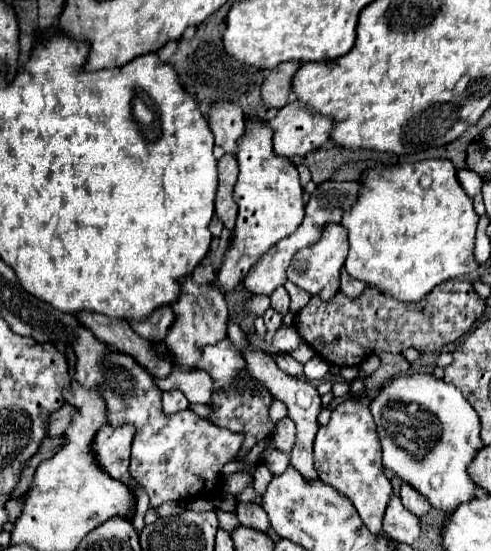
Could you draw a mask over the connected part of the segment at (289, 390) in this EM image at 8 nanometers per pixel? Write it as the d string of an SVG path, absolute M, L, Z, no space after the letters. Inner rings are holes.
M251 343L249 349L245 349L245 361L247 361L247 369L251 375L255 375L255 379L259 379L261 383L265 383L265 387L269 389L269 393L273 395L273 399L279 399L281 403L287 405L289 409L289 417L293 419L295 427L297 427L297 441L295 441L295 449L291 453L291 465L305 477L305 479L315 479L317 477L317 471L313 467L313 439L315 439L315 433L319 429L317 425L317 415L321 411L321 397L315 389L315 385L303 381L303 379L297 379L297 377L291 377L287 373L283 373L273 359L269 359L265 355L265 351L261 351L259 347L255 347Z

